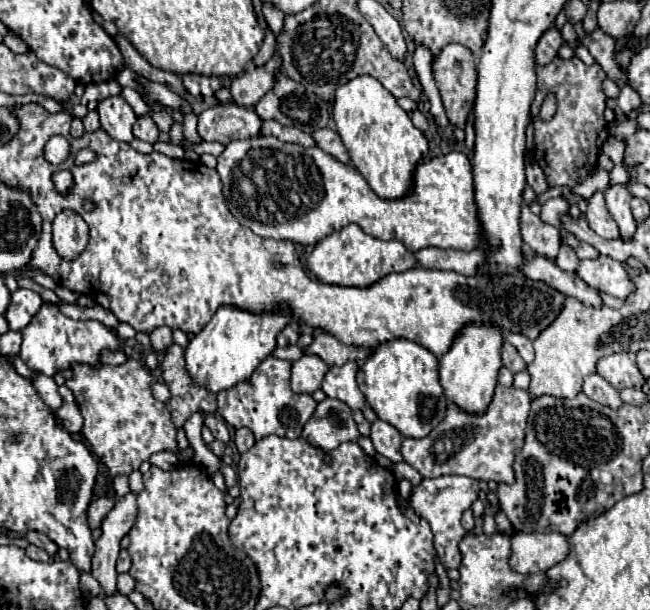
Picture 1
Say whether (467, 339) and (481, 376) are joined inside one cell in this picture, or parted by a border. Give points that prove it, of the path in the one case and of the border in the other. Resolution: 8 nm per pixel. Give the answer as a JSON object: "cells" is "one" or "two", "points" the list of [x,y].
{"cells":"one","points":[[476,358]]}

